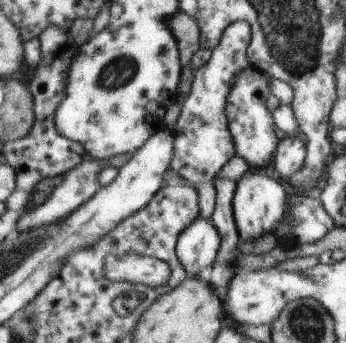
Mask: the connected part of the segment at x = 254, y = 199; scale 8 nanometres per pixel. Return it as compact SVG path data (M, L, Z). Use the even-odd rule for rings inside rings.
M247 171L237 181L232 207L235 217L235 224L238 235L243 241L251 242L264 233L274 232L274 229L281 223L285 215L287 191L281 180L270 177L265 171Z

